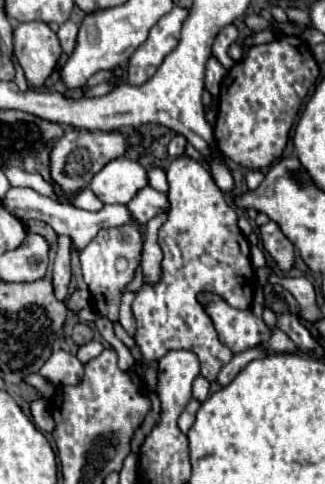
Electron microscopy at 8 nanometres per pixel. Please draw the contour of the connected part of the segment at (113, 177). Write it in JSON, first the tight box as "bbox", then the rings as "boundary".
{"bbox":[90,159,146,203],"boundary":[[[130,159],[110,161],[90,181],[92,193],[102,203],[128,203],[142,187],[146,187],[146,171]]]}

